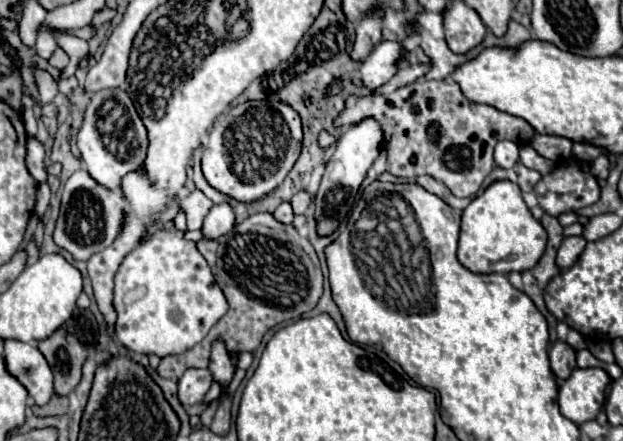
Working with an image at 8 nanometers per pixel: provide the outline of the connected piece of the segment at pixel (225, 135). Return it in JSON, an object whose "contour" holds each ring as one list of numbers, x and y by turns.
{"contour":[[252,100,244,102,228,112,224,112,218,122,214,124,210,132,210,142,204,148,202,154,202,172,206,182,216,188,218,192,238,200,238,202,254,202,264,198,266,194,274,192,286,178,286,174,292,170,294,162,298,160,302,146,302,124,300,118,290,106,282,102,270,102,270,100]]}

